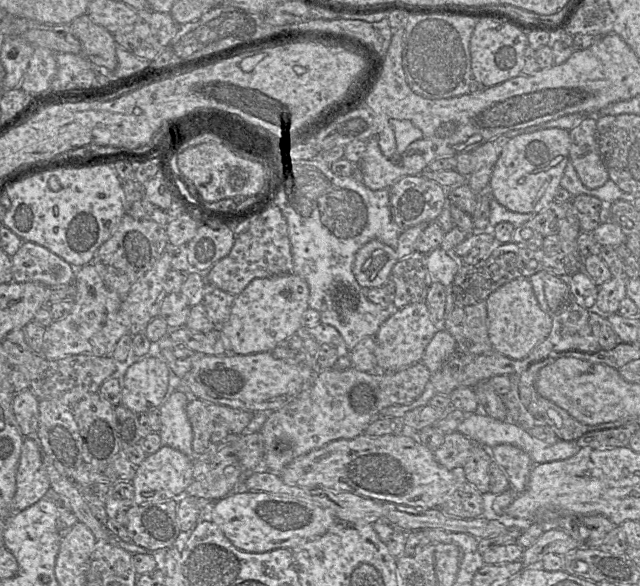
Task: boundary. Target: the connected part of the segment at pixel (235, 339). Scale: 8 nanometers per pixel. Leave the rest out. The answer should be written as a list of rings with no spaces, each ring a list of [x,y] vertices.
[[[295,273],[252,280],[237,296],[231,309],[229,320],[216,329],[228,339],[230,353],[248,355],[261,352],[271,352],[282,340],[295,335],[302,326],[302,316],[309,308],[309,286],[307,282]]]

